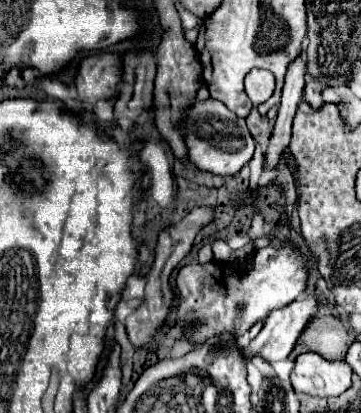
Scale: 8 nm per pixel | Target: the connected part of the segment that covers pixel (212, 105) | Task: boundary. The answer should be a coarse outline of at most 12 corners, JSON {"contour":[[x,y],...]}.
{"contour":[[194,99],[182,125],[190,163],[222,177],[254,155],[246,121]]}

